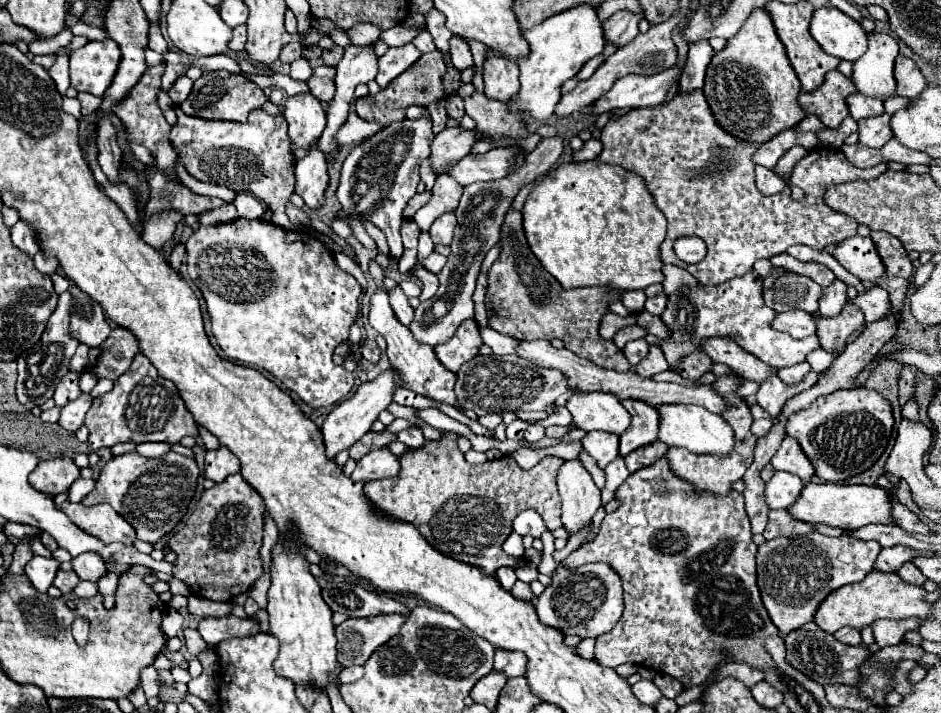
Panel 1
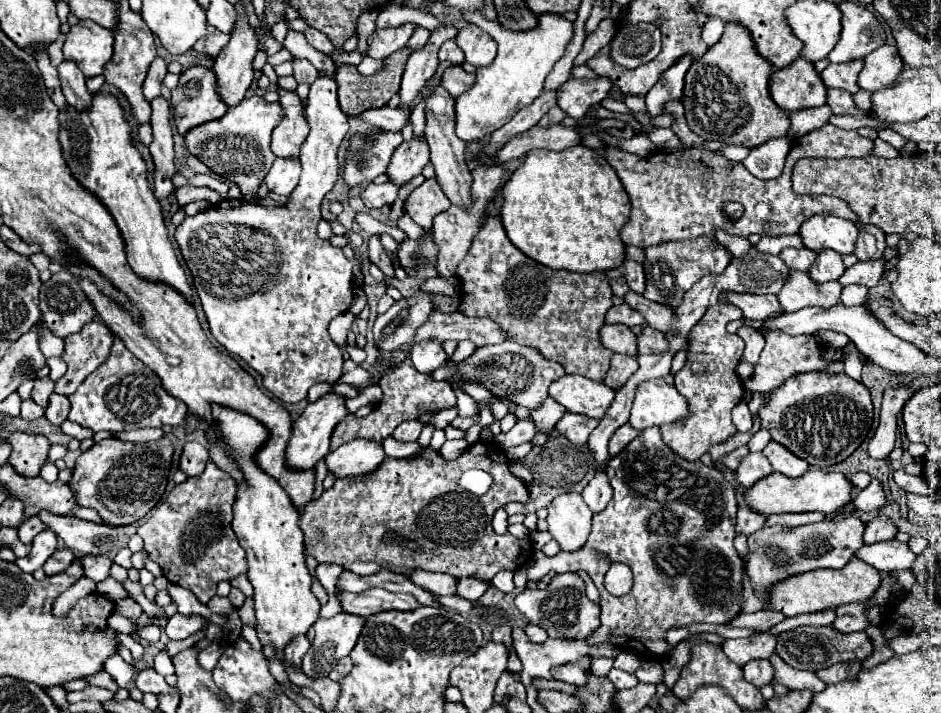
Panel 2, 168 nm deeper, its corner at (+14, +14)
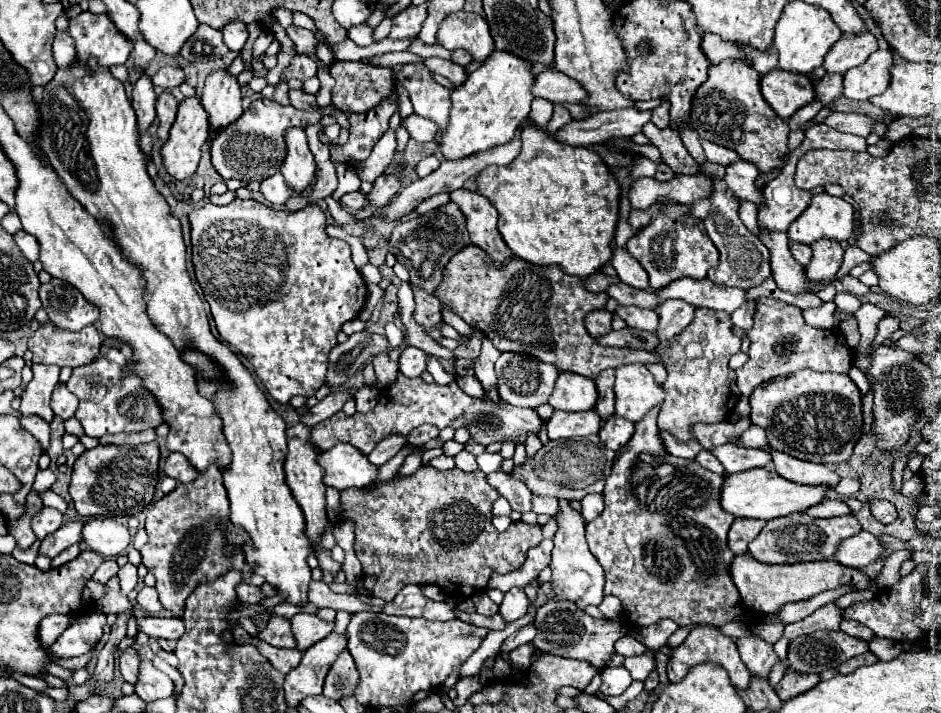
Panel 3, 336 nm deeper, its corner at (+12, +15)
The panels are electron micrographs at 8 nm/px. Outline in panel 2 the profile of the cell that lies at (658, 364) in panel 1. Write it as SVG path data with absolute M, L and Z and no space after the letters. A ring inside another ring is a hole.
M615 353L613 359L611 359L611 367L609 367L609 373L605 375L603 383L609 385L613 391L621 389L627 379L637 371L637 357L629 357L629 355L619 355Z

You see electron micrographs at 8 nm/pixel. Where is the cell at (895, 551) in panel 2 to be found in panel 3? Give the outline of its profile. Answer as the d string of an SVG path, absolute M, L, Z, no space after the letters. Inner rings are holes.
M859 532L857 536L851 536L851 540L843 540L839 552L835 554L835 560L849 568L861 568L883 560L885 552L887 548L881 544L881 540L877 540L877 536L871 532Z

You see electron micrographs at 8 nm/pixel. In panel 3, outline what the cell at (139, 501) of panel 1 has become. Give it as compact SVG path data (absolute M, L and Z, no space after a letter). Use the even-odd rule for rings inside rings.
M159 444L97 446L85 450L73 464L69 494L79 516L135 516L153 500L159 482Z

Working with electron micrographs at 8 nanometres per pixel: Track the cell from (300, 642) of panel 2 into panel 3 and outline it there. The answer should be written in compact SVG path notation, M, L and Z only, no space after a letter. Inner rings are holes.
M295 614L291 618L291 628L297 650L307 650L309 646L333 632L333 622L323 622L315 614Z

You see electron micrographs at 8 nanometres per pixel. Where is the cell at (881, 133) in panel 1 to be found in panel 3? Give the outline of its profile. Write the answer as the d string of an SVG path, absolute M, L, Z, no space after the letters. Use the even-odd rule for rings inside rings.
M825 74L819 80L819 84L815 86L815 92L817 92L817 100L823 106L833 104L837 98L843 96L843 78L841 76L827 76Z

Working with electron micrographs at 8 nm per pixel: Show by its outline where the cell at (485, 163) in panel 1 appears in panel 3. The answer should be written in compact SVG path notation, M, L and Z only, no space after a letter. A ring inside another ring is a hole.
M621 108L621 110L607 110L591 114L583 120L571 120L557 132L549 136L561 144L569 146L595 146L603 144L611 138L629 138L641 132L643 124L649 122L651 112L637 112L635 108Z

